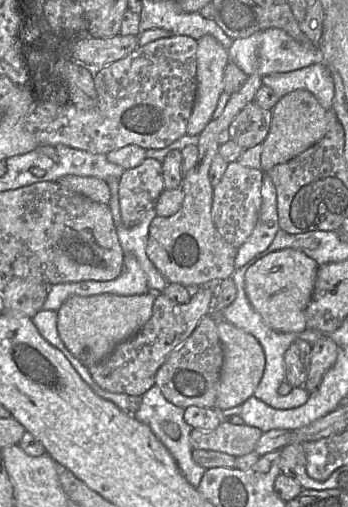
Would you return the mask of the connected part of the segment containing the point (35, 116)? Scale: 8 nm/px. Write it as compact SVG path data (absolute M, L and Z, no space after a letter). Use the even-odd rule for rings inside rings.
M173 35L139 46L125 58L92 70L97 92L94 107L81 109L72 102L33 102L24 119L25 128L35 137L38 146L55 147L62 144L91 154L106 155L128 145L136 145L146 150L168 147L186 134L196 94L196 51L196 40L184 35Z

